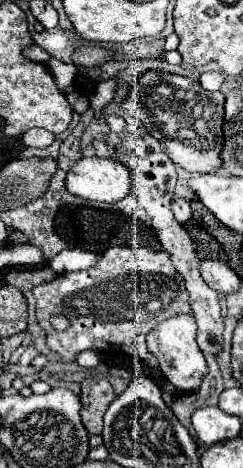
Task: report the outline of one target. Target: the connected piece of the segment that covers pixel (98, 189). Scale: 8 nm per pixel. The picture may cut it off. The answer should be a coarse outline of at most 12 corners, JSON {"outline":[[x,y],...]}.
{"outline":[[81,158],[65,188],[85,200],[117,202],[131,174],[111,158]]}

